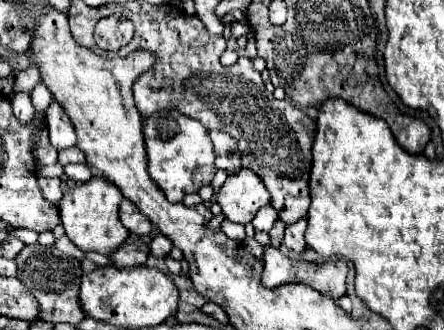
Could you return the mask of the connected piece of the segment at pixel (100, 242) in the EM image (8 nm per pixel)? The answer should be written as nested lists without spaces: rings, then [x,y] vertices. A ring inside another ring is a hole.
[[[91,177],[81,187],[65,189],[59,201],[59,215],[65,227],[67,237],[81,249],[81,251],[99,251],[109,255],[113,249],[123,245],[129,231],[119,221],[119,203],[123,201],[121,189],[109,183],[103,177]]]

